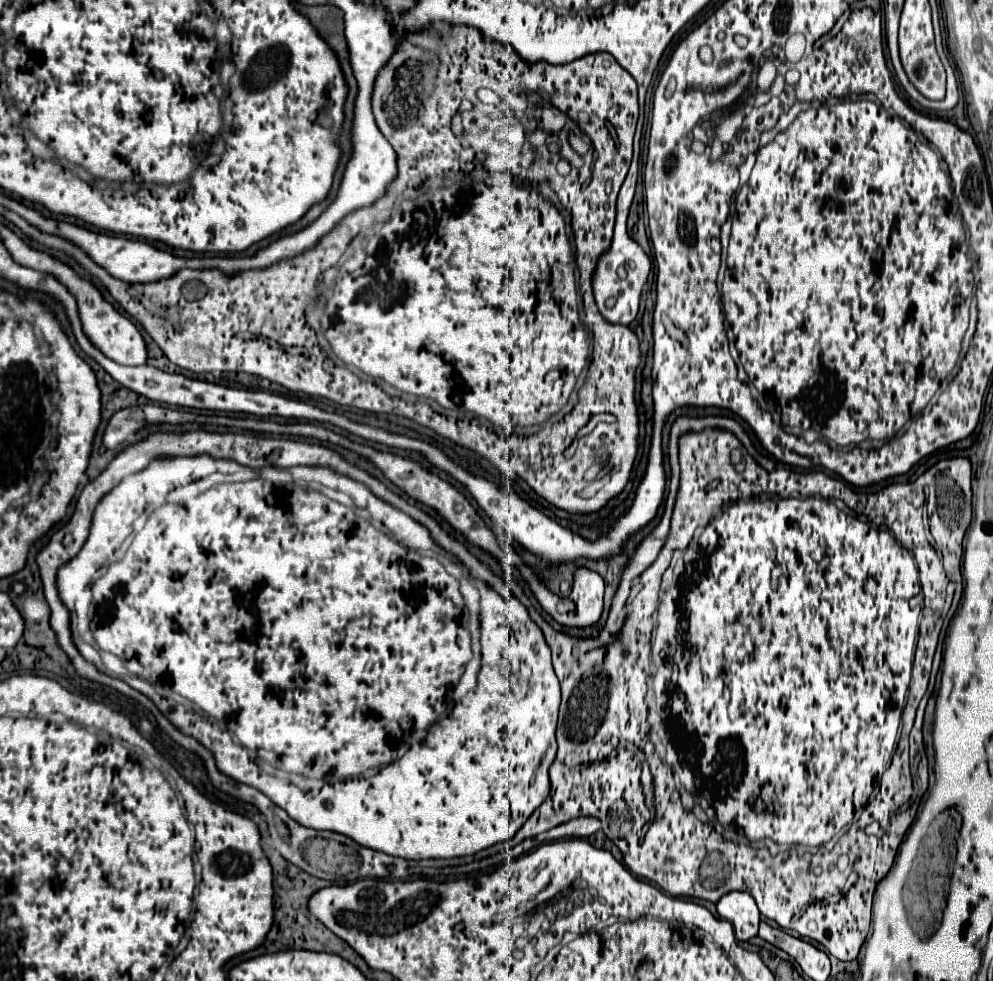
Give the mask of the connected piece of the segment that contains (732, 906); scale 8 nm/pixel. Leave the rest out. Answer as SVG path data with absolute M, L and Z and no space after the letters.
M730 891L716 903L716 911L722 919L730 921L738 941L748 941L758 935L760 911L746 891Z

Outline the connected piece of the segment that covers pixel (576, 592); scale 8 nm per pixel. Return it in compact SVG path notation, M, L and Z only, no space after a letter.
M518 563L518 573L520 573L520 579L530 587L530 591L536 597L536 601L540 603L540 607L556 623L560 623L564 627L578 627L578 629L598 625L598 621L602 617L602 609L604 609L604 581L602 581L602 577L598 573L594 573L594 571L586 569L586 567L580 567L576 571L576 577L574 577L574 589L572 589L570 597L566 597L566 599L560 599L554 593L550 593L542 583L538 583L540 579L536 579L534 573L528 567L524 567L522 563Z

